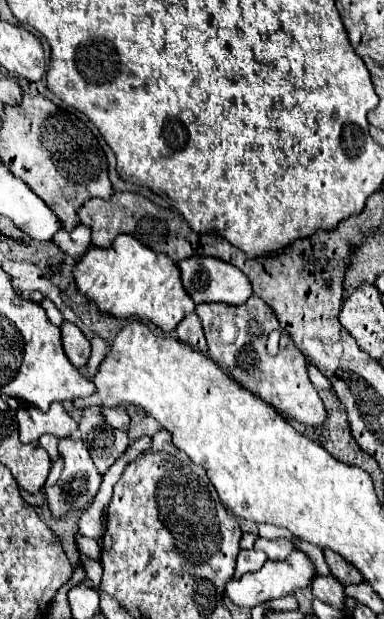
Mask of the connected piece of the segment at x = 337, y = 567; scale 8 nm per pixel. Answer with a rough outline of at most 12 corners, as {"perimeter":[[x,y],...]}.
{"perimeter":[[324,549],[330,573],[342,583],[362,583],[360,573],[340,555]]}

